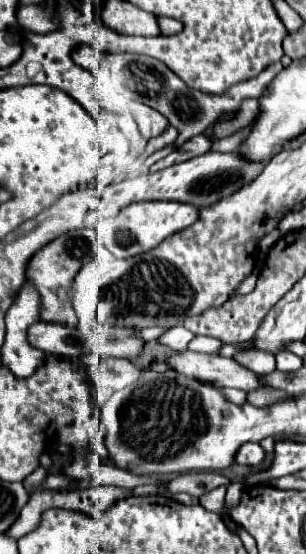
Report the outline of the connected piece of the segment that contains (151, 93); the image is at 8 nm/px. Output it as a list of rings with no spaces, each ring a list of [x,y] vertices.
[[[84,45],[84,47],[74,49],[72,59],[76,65],[92,71],[94,75],[100,75],[100,65],[108,65],[110,69],[118,69],[118,85],[122,85],[124,91],[134,91],[138,95],[140,103],[146,103],[152,109],[164,113],[164,117],[170,121],[170,125],[180,131],[180,137],[176,139],[176,147],[180,147],[186,139],[198,135],[198,133],[204,133],[206,127],[212,121],[216,121],[222,113],[236,111],[240,107],[242,99],[260,97],[266,91],[266,87],[270,85],[270,81],[282,71],[282,63],[278,61],[274,65],[268,65],[258,77],[244,81],[244,83],[238,83],[222,95],[206,95],[202,91],[186,87],[184,81],[180,81],[178,75],[174,75],[162,61],[152,59],[148,55],[128,55],[128,53],[126,55],[108,55],[108,53],[100,53],[98,49],[94,49],[90,45]]]

